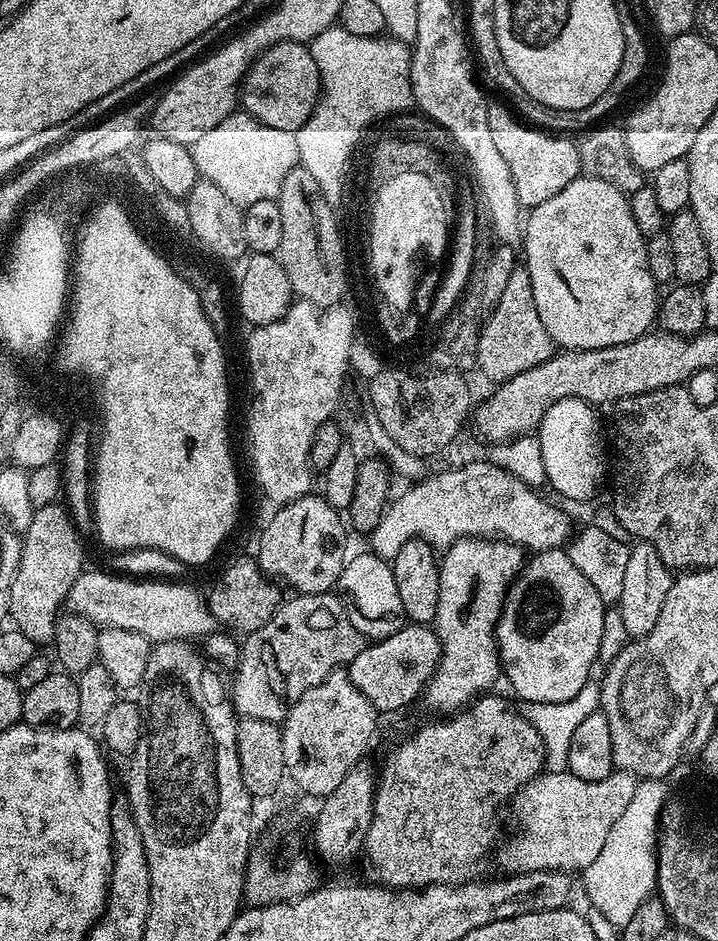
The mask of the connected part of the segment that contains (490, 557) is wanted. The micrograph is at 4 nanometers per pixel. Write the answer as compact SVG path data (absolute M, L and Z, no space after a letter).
M466 536L449 544L438 563L440 577L434 631L440 643L440 661L431 680L424 685L422 701L430 711L436 712L432 714L455 714L476 697L485 695L491 689L488 687L501 679L496 624L508 588L526 563L526 552L521 545L500 538Z

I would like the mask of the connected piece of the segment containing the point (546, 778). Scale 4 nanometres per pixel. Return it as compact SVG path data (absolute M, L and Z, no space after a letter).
M545 770L529 784L522 785L510 801L520 829L494 852L494 860L496 856L505 873L556 871L576 874L590 866L606 843L610 826L614 826L618 814L626 810L638 783L631 772L619 770L598 782L586 782L567 770L552 771L556 772Z

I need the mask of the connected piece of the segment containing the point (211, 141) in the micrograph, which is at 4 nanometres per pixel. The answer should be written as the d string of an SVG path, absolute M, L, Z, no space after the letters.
M242 110L233 112L218 126L214 126L214 129L202 134L198 142L192 146L191 153L199 175L207 183L226 194L228 199L239 208L248 207L258 201L276 200L280 195L286 174L297 167L300 160L295 133L258 123L256 119Z

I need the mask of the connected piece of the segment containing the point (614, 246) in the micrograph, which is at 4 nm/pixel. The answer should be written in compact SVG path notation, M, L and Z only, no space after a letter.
M577 176L566 190L558 190L554 198L547 202L542 202L542 206L531 209L523 221L523 247L526 267L530 274L530 286L534 290L534 306L538 306L538 318L542 318L542 326L546 326L546 334L550 334L553 345L564 350L583 350L586 348L609 348L625 344L631 340L637 340L639 336L645 335L649 331L651 324L655 325L658 320L658 295L656 288L658 281L650 274L648 263L646 262L646 250L648 249L646 237L638 230L638 222L634 222L634 216L628 205L629 197L620 192L610 182L602 182L602 178Z

